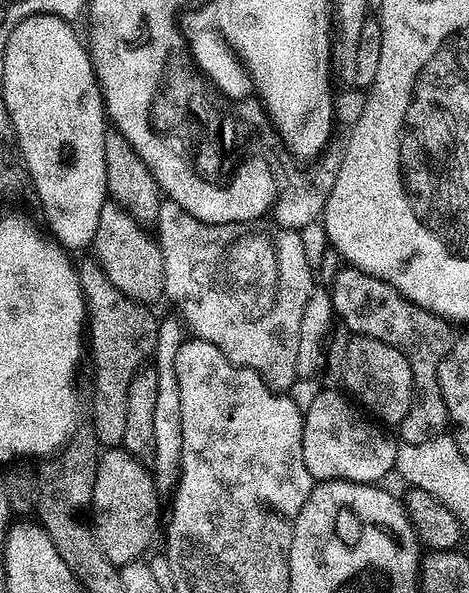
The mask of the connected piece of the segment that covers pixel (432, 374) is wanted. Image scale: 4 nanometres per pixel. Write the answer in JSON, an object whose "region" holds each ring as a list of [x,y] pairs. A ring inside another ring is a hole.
{"region":[[[343,266],[343,269],[336,274],[335,281],[329,284],[329,291],[336,317],[345,325],[348,333],[357,336],[372,336],[386,344],[394,344],[395,347],[403,351],[409,366],[413,370],[413,378],[415,379],[413,399],[415,399],[415,405],[408,412],[404,411],[402,413],[397,424],[400,436],[398,436],[398,439],[405,444],[420,444],[444,435],[449,428],[449,417],[447,415],[447,403],[439,389],[439,367],[443,359],[449,354],[453,343],[452,325],[443,317],[417,306],[411,300],[407,300],[393,286],[389,286],[385,282],[381,282],[377,278],[350,266]]]}

